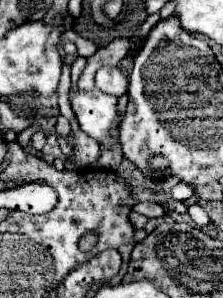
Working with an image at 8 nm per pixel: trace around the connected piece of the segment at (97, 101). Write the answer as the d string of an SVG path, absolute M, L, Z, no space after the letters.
M96 87L91 91L74 90L70 92L72 110L80 122L80 128L94 140L104 142L106 146L112 142L110 128L116 114L118 98L101 92Z

